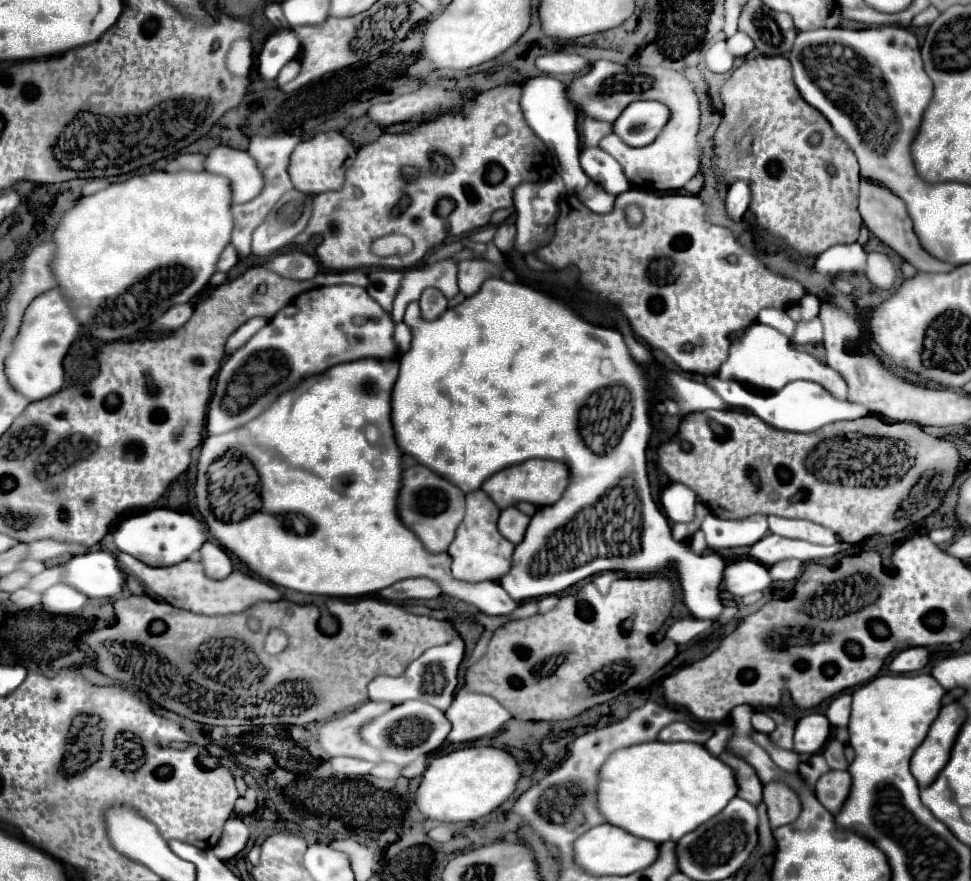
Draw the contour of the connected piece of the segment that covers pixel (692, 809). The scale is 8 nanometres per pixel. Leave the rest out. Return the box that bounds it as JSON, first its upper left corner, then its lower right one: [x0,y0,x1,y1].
[599,740,739,844]

